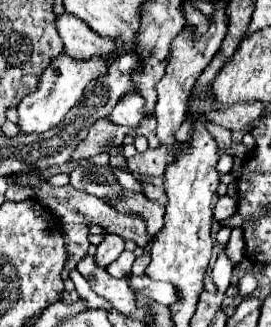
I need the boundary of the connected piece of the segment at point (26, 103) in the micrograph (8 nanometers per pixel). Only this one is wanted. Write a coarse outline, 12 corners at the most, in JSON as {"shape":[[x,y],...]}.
{"shape":[[61,54],[17,106],[19,134],[55,128],[105,60]]}

